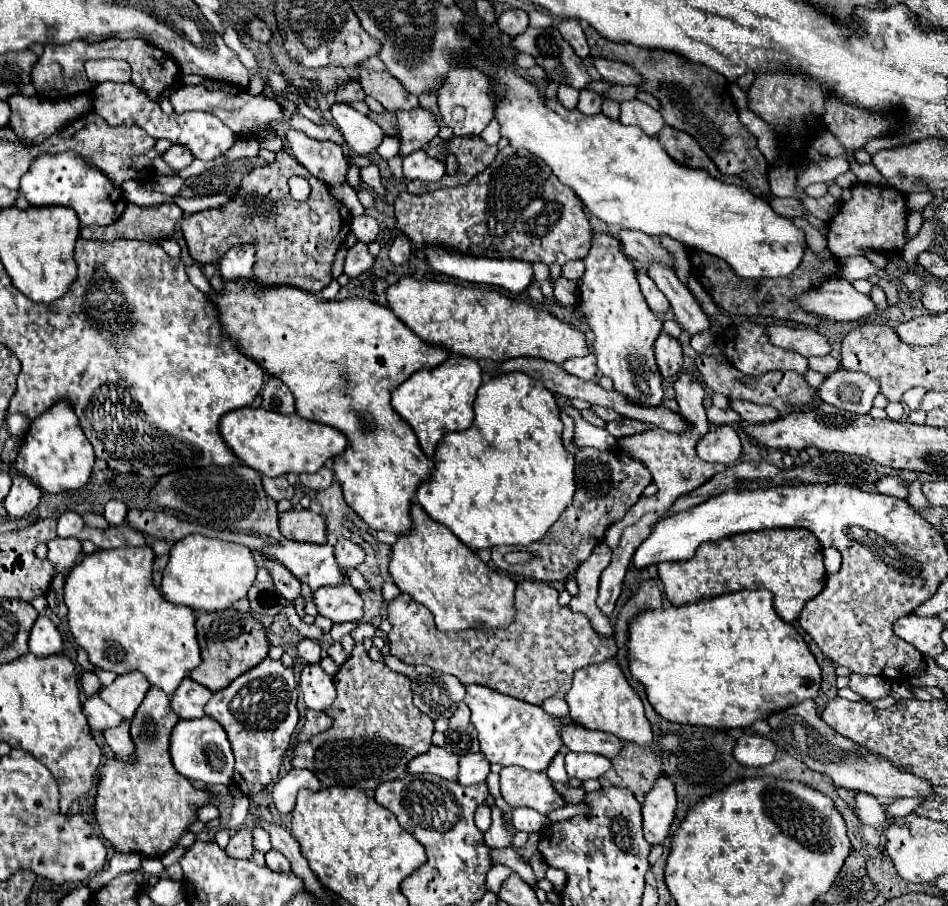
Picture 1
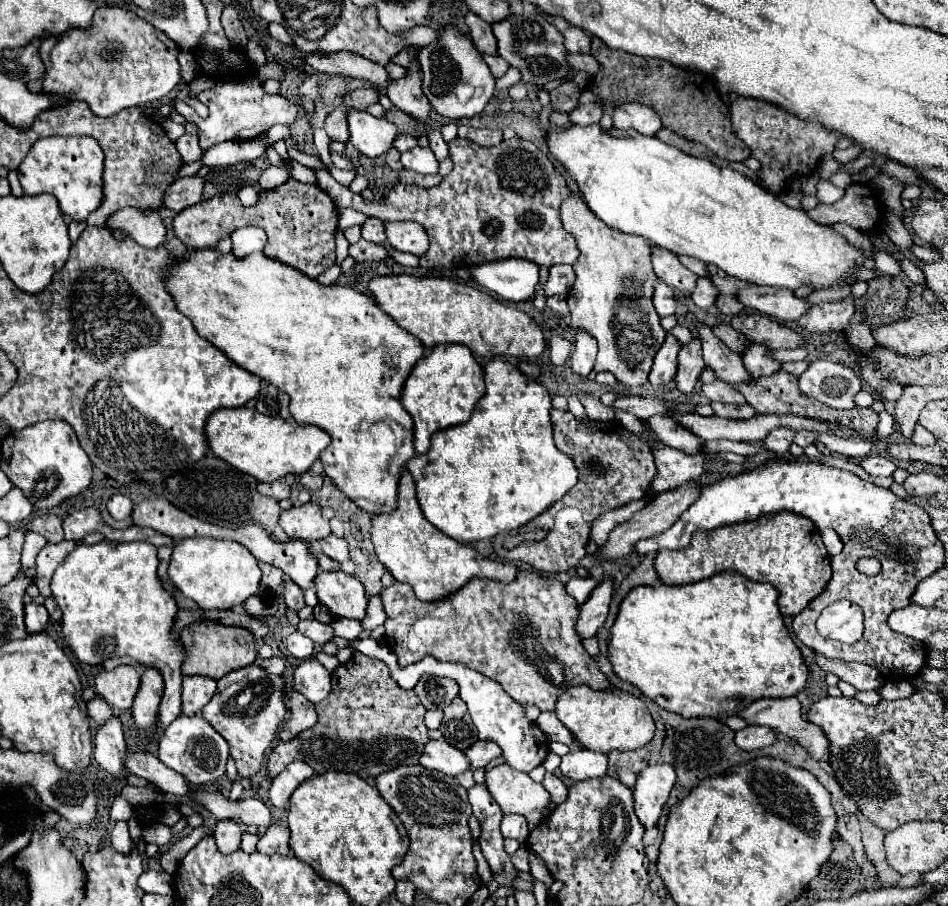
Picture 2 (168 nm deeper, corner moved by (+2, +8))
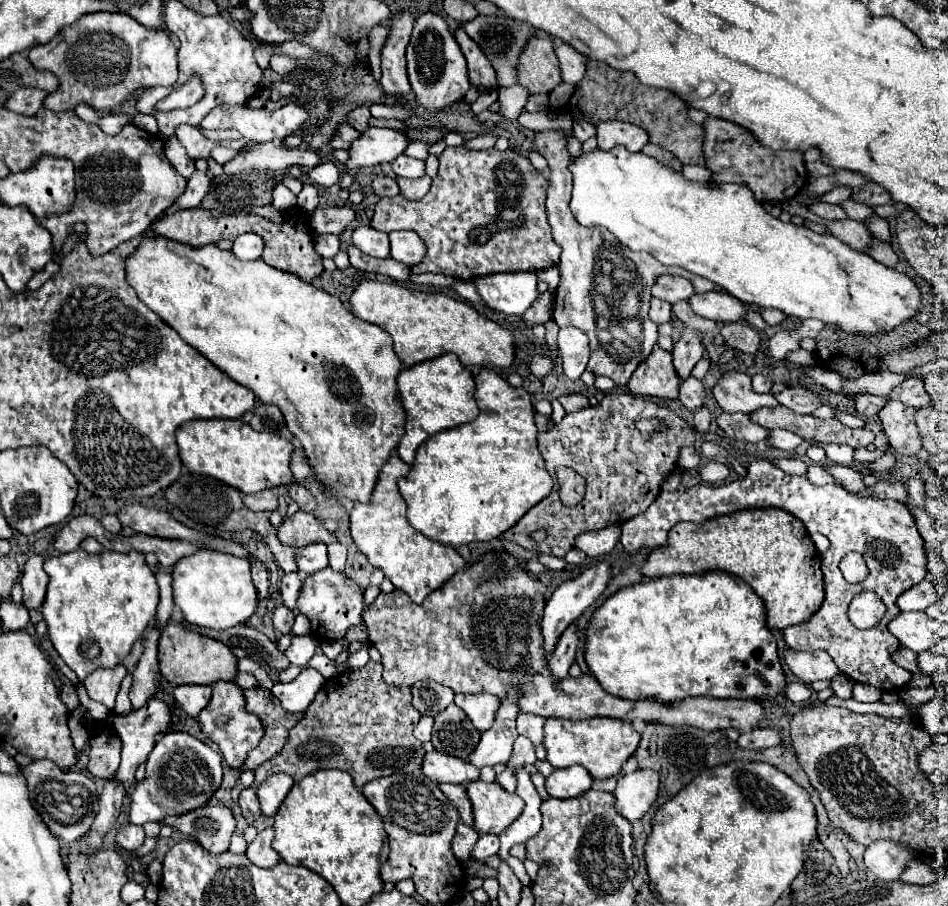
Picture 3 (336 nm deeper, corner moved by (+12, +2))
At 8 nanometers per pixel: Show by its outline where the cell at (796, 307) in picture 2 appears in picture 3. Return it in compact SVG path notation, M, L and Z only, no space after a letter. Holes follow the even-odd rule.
M706 292L706 294L692 294L688 300L692 312L702 318L710 318L714 322L738 322L744 316L744 304L738 302L734 296L726 292Z

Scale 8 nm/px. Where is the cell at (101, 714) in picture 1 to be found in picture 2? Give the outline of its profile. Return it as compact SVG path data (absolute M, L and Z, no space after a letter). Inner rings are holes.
M112 714L102 726L96 728L94 734L94 760L114 774L118 780L126 776L122 754L126 748L126 740L122 734L122 720L118 714Z

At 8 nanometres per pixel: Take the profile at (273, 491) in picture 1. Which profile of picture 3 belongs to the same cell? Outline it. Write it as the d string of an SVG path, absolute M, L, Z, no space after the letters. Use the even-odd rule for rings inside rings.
M262 490L262 492L256 492L256 494L244 496L244 504L252 512L272 512L272 510L278 508L278 498L274 496L272 490Z

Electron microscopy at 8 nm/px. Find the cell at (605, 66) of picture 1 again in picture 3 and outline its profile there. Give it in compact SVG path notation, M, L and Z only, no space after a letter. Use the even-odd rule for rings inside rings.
M532 34L520 52L520 62L516 64L518 84L528 88L530 94L552 92L562 80L556 64L556 54L552 50L552 40L542 34Z

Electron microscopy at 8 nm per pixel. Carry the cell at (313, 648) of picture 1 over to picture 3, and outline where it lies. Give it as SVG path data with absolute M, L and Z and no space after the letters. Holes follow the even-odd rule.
M306 634L306 636L294 636L290 648L288 648L284 654L286 654L286 658L290 660L290 664L304 668L304 666L308 664L308 660L310 660L318 650L320 650L320 642L318 642L312 634Z

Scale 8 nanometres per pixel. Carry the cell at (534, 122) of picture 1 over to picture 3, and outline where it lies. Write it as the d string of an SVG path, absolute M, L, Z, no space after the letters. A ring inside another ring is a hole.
M626 148L582 154L570 164L570 172L574 174L570 210L580 224L604 226L620 240L620 244L636 252L644 250L662 264L674 264L702 276L742 302L774 308L800 320L818 318L826 326L864 338L894 330L904 320L916 318L922 308L922 296L912 278L882 266L864 252L852 250L832 234L816 234L806 226L780 222L740 184L712 186L690 182L682 178L680 172L662 166L658 160L652 160L642 152L628 152Z

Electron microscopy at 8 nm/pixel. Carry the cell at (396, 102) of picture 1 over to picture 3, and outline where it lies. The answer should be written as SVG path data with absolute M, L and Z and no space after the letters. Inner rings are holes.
M274 54L270 58L270 70L274 70L280 76L288 76L296 70L296 60L290 56L282 56L282 54Z

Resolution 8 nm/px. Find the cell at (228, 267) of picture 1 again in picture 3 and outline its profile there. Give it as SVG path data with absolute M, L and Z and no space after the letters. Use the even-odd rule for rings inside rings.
M252 232L238 236L232 246L232 252L240 260L258 260L262 256L262 250L264 250L264 240Z

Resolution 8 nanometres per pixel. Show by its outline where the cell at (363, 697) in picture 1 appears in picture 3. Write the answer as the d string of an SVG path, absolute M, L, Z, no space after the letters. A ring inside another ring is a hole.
M370 660L362 670L326 680L326 686L318 692L304 718L290 728L288 744L284 744L282 752L256 768L256 782L242 790L238 800L242 816L246 818L248 826L260 818L256 788L268 776L278 772L284 772L292 776L294 782L300 782L304 776L318 770L336 768L348 772L358 790L362 790L368 780L416 772L422 766L424 750L420 740L414 738L412 730L420 718L422 714L412 706L412 692L408 686L392 688L384 684L380 662Z

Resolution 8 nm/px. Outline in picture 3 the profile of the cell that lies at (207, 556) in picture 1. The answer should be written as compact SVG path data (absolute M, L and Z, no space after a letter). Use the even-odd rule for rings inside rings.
M200 550L186 556L172 568L174 604L182 610L184 622L210 630L226 630L244 624L258 608L256 586L250 578L250 560L218 550Z

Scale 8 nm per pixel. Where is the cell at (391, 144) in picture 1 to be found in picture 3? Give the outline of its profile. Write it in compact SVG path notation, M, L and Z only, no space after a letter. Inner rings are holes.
M412 142L412 144L408 146L406 154L412 156L412 158L418 158L418 160L426 160L426 158L430 156L428 150L430 150L430 144L424 144L424 142Z

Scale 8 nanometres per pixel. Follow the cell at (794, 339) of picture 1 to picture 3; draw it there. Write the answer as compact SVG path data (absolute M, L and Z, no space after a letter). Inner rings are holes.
M732 322L732 324L724 324L720 330L724 342L740 352L746 354L754 354L760 350L760 334L744 322Z

